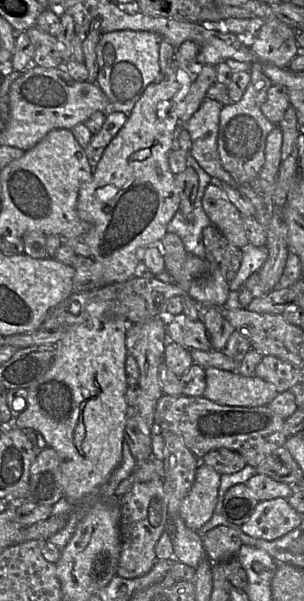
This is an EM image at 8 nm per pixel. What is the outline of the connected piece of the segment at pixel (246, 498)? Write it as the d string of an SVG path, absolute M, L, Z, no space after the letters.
M237 484L228 489L223 500L223 516L241 527L253 514L259 503L247 484Z

